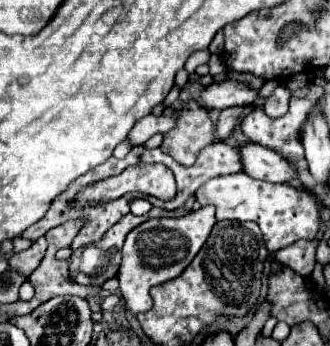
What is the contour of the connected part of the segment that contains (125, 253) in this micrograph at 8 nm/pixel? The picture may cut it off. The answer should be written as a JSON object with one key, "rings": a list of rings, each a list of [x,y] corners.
{"rings":[[[208,205],[178,219],[148,219],[142,225],[134,227],[126,237],[122,249],[122,263],[118,271],[124,309],[134,315],[150,311],[152,309],[150,289],[154,285],[162,285],[178,277],[202,249],[214,225],[216,225],[214,207]]]}

